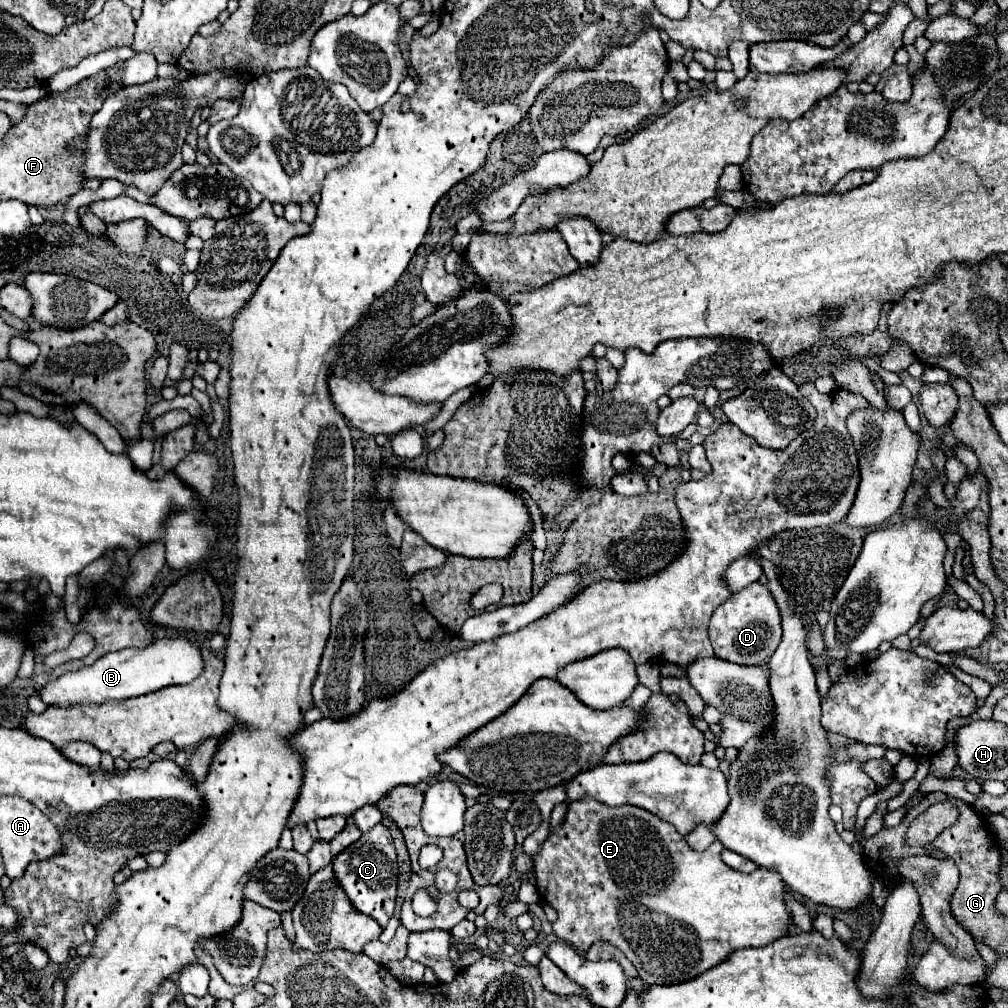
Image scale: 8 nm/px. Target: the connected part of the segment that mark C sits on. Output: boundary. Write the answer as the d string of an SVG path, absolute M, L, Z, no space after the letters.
M378 823L374 829L370 829L366 835L362 835L356 843L352 843L348 849L344 849L334 861L334 871L338 881L342 883L348 899L352 905L364 913L374 917L382 927L388 925L390 917L394 915L394 903L396 903L396 881L398 881L398 863L396 863L396 851L390 837L390 831Z

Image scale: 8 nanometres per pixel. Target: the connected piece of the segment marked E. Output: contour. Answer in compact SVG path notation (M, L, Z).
M584 797L584 801L572 801L570 809L566 813L566 819L562 825L558 825L548 839L544 841L544 847L540 851L540 855L534 861L534 869L536 869L536 889L540 893L540 897L550 903L556 911L558 911L558 919L552 925L554 927L554 935L562 941L566 941L568 945L572 945L574 949L578 949L580 953L586 953L592 943L596 941L606 941L614 947L618 947L636 967L640 979L648 985L672 985L672 983L682 983L688 979L694 979L698 975L702 975L704 971L716 967L718 963L722 963L730 953L744 949L744 947L762 947L768 945L780 937L788 935L788 925L792 923L792 911L786 905L786 895L788 895L788 887L784 885L782 877L776 871L758 867L754 873L740 873L732 867L728 867L722 859L720 859L720 851L724 849L724 845L720 841L712 843L706 851L696 853L688 847L686 839L666 821L658 819L656 815L640 809L640 807L632 807L632 805L620 805L620 807L610 807L604 805L592 797Z

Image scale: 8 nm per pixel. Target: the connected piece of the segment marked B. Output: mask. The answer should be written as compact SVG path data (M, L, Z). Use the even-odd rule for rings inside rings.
M164 637L150 643L144 649L128 647L122 651L108 653L100 657L94 665L84 667L74 673L64 673L60 679L50 681L38 697L46 705L80 705L80 703L104 703L104 701L120 701L130 697L140 697L144 693L152 693L170 685L184 685L194 681L204 671L204 659L200 647L186 637Z

